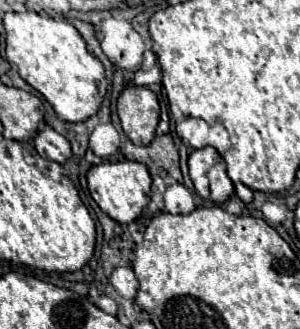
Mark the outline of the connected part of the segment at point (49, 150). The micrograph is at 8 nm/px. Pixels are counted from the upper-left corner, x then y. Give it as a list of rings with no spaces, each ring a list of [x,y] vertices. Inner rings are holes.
[[[43,127],[35,139],[35,149],[37,153],[43,157],[43,159],[49,159],[49,161],[55,161],[55,163],[65,163],[69,157],[71,157],[71,145],[69,141],[59,135],[55,129],[51,127]]]

